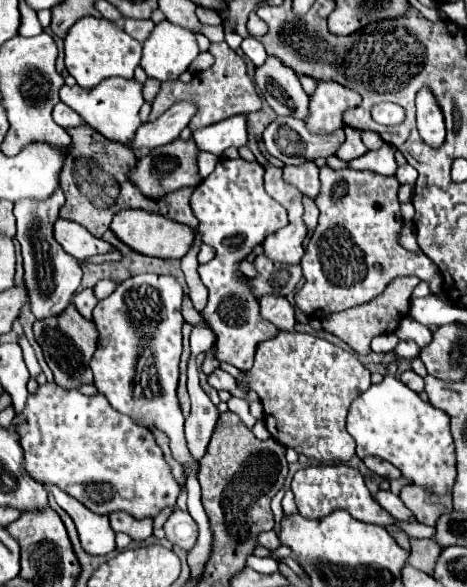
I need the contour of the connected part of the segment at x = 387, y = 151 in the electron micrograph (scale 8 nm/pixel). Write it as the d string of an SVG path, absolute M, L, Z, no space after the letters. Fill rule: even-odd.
M383 145L377 151L367 151L365 155L351 159L347 165L349 169L369 169L381 175L395 175L397 171L397 163L395 163L395 151L391 145Z

